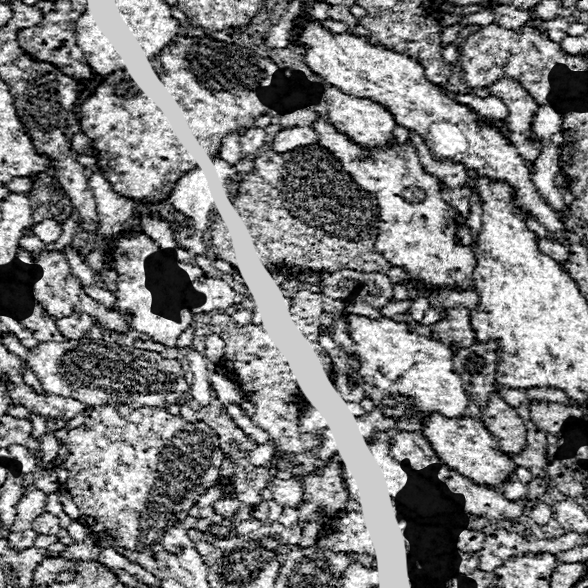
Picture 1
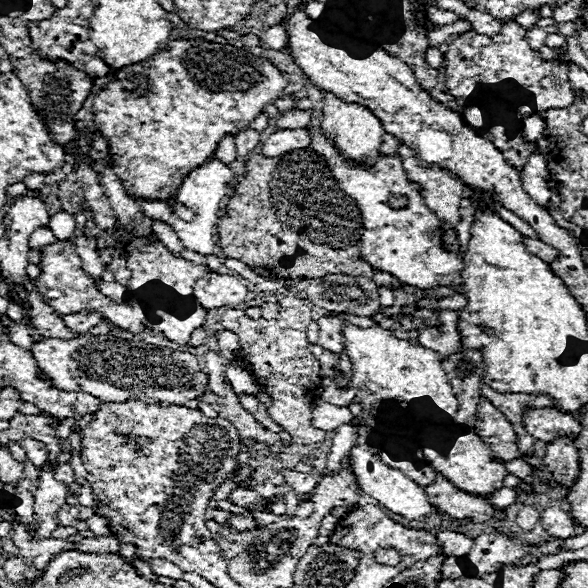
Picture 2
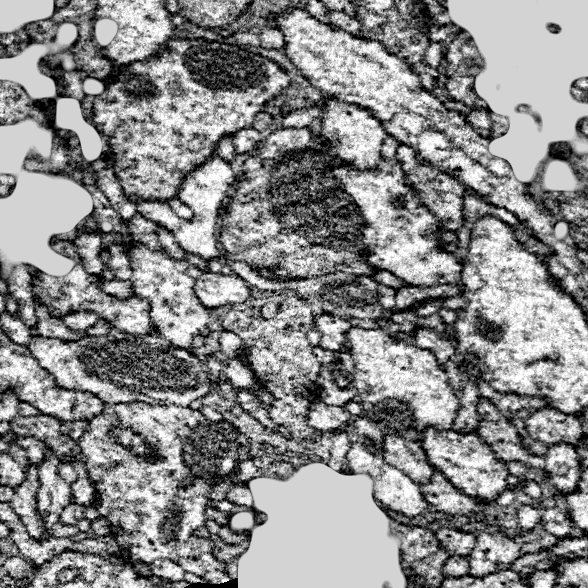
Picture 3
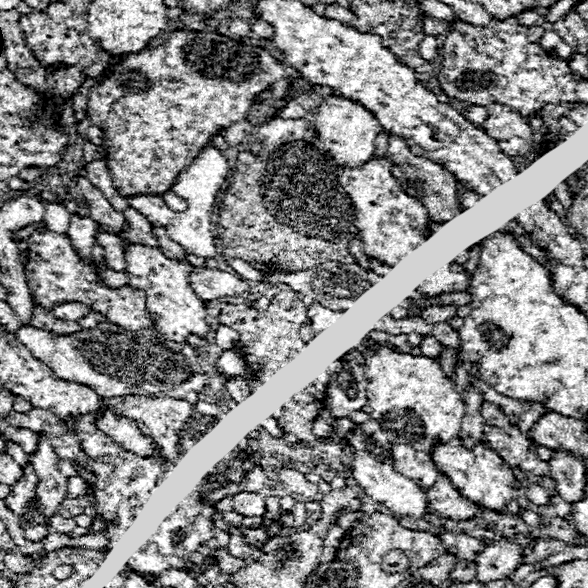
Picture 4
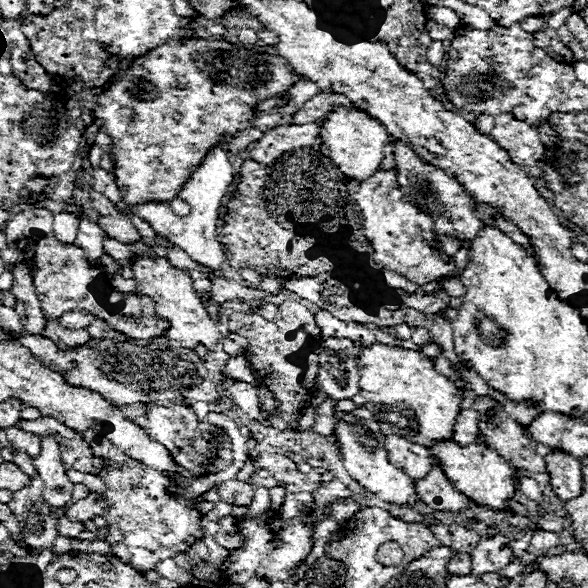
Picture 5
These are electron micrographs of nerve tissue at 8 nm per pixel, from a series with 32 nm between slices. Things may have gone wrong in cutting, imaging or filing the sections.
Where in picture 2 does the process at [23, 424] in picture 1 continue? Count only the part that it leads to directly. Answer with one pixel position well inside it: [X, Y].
[22, 426]

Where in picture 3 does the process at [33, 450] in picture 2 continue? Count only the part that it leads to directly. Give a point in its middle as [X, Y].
[36, 451]

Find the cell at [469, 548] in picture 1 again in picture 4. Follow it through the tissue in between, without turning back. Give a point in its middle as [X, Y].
[460, 545]

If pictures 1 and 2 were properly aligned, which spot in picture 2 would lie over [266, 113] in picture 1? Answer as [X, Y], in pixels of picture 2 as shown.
[260, 115]

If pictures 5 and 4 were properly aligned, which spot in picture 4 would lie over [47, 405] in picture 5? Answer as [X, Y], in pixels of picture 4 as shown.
[41, 398]

